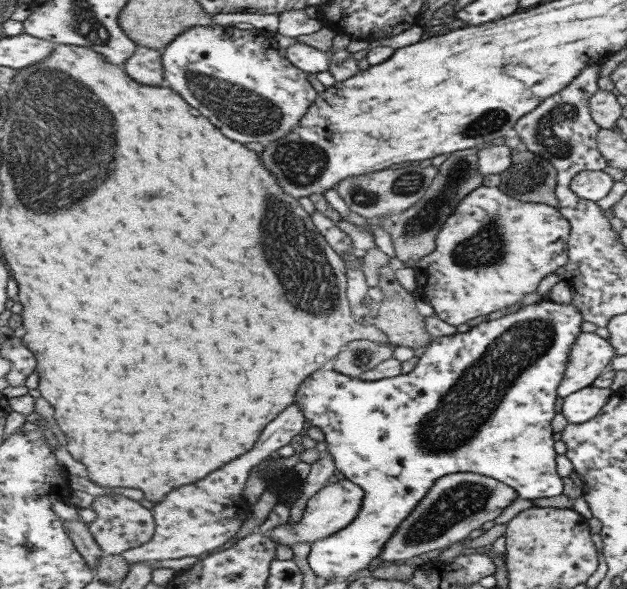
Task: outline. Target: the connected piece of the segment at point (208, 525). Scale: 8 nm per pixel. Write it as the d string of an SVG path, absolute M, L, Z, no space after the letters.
M295 402L283 414L265 427L261 440L243 456L229 462L227 466L216 470L209 478L201 482L194 482L169 493L163 501L154 505L152 513L156 517L156 531L152 540L144 546L122 552L128 563L132 566L138 562L153 562L156 560L175 560L183 556L205 556L229 542L245 524L251 512L252 504L244 497L250 471L254 466L270 458L279 448L291 444L297 434L303 434L303 428L308 418L301 404Z

